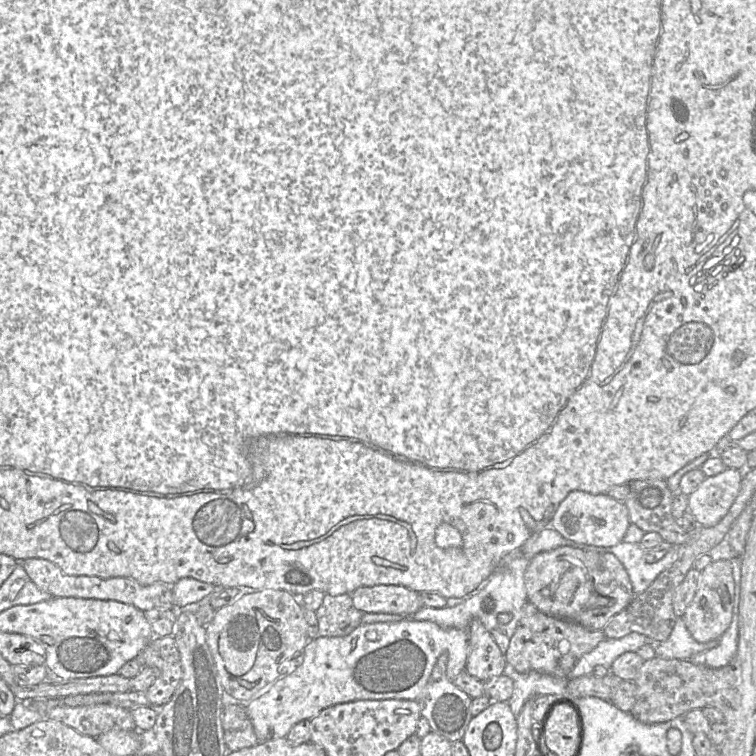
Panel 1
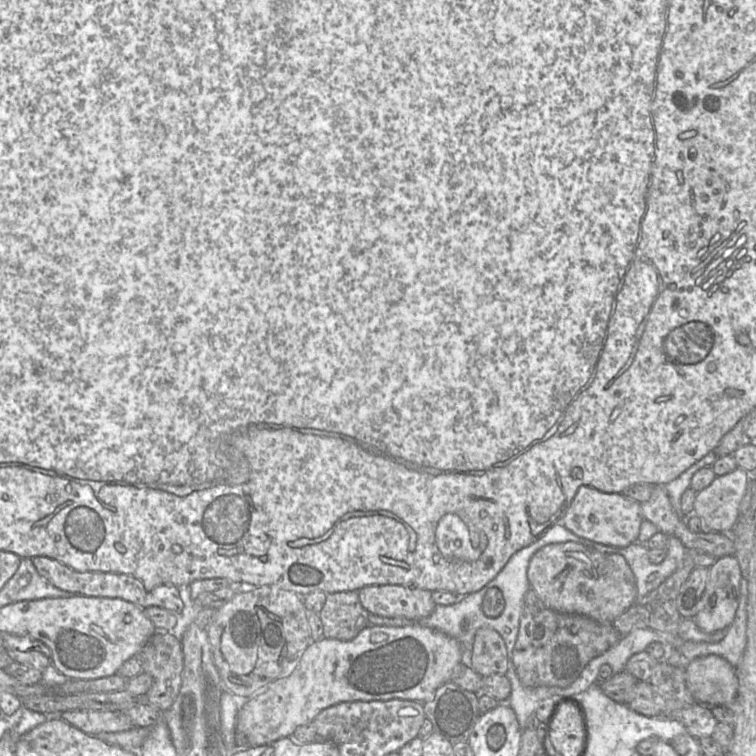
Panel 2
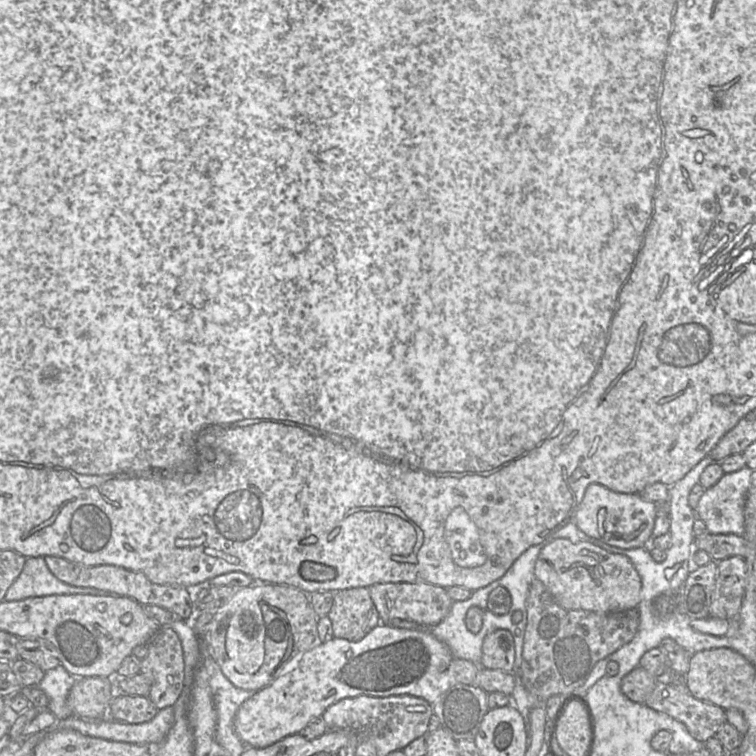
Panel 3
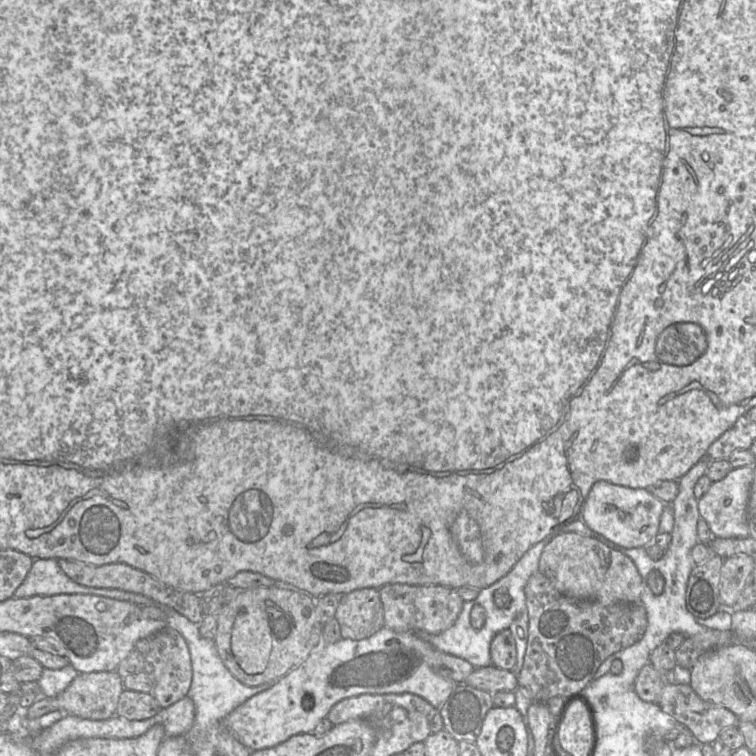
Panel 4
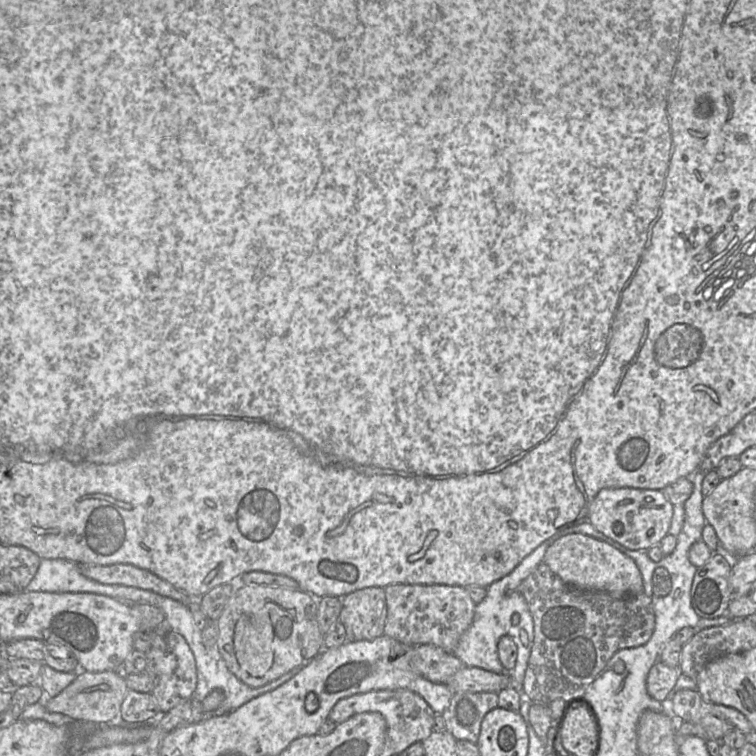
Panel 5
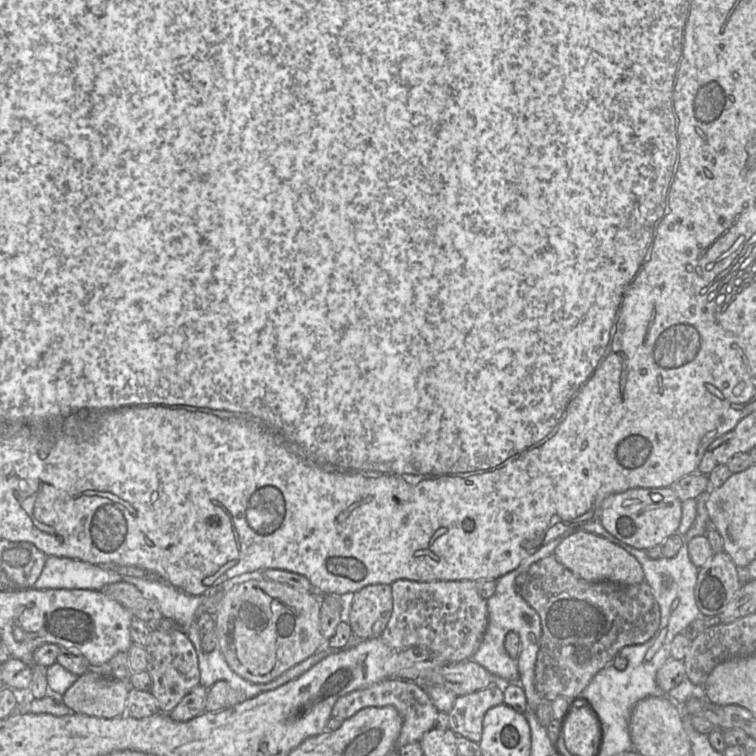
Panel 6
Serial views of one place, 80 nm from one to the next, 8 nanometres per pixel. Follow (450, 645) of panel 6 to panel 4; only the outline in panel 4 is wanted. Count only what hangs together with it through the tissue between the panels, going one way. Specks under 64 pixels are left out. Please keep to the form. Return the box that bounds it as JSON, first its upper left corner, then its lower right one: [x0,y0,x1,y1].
[378,583,464,634]

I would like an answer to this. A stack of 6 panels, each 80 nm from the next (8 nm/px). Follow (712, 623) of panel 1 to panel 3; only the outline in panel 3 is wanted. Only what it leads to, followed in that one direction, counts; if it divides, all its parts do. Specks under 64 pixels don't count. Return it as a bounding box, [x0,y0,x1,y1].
[710,556,746,619]

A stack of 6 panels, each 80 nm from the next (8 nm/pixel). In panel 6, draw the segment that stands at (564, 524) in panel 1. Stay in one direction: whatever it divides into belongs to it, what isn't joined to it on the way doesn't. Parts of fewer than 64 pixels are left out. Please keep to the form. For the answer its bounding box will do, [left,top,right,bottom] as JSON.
[598,487,682,550]

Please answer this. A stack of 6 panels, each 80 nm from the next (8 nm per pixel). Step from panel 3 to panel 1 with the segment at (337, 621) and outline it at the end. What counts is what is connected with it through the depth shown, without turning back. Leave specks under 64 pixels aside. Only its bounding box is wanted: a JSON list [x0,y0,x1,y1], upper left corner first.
[315,594,362,637]

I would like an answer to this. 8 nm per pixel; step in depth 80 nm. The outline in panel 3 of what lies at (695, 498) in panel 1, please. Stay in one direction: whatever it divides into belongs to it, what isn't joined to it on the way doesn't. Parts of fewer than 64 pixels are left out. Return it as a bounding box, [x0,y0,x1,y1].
[695,466,752,534]

